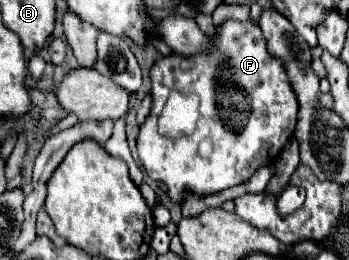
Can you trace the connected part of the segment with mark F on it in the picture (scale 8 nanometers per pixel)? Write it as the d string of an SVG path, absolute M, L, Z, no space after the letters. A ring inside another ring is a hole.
M227 20L223 26L217 28L217 36L213 36L211 40L213 40L213 52L193 56L193 66L189 70L181 68L183 58L179 54L155 62L151 70L153 106L149 118L145 120L137 136L137 152L139 152L139 160L147 170L147 176L153 178L155 182L163 182L167 188L167 196L177 204L183 204L185 194L209 196L249 180L257 168L271 164L273 154L283 150L283 146L287 144L287 140L291 140L295 130L297 98L287 82L287 72L283 62L267 52L267 44L261 34L261 28L253 22ZM171 90L197 92L197 96L201 98L201 106L199 106L201 116L197 120L195 132L191 136L181 136L177 140L167 138L157 130L157 118Z

